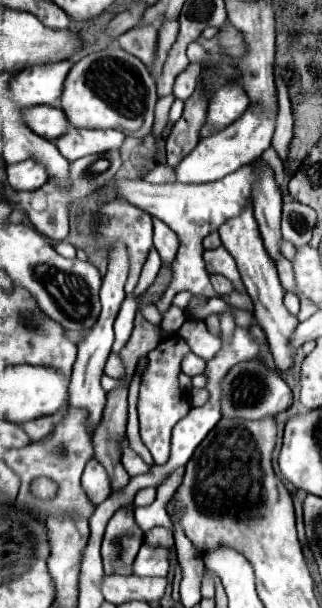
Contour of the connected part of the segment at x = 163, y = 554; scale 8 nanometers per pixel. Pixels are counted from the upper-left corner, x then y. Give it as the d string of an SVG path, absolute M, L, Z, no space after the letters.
M143 544L135 558L133 572L137 576L167 576L169 560L171 560L169 554L171 554L171 550L167 546Z

